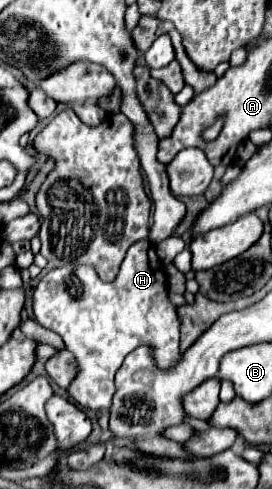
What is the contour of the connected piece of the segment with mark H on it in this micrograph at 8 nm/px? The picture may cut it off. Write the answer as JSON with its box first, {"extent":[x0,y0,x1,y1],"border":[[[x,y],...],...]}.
{"extent":[34,239,180,411],"border":[[[148,239],[128,249],[120,273],[112,283],[102,283],[88,265],[68,265],[48,271],[34,291],[34,315],[42,327],[56,331],[74,355],[78,375],[72,379],[68,393],[86,411],[110,407],[114,373],[138,345],[152,345],[162,365],[174,365],[180,353],[180,321],[176,307],[168,299],[166,269]]]}

